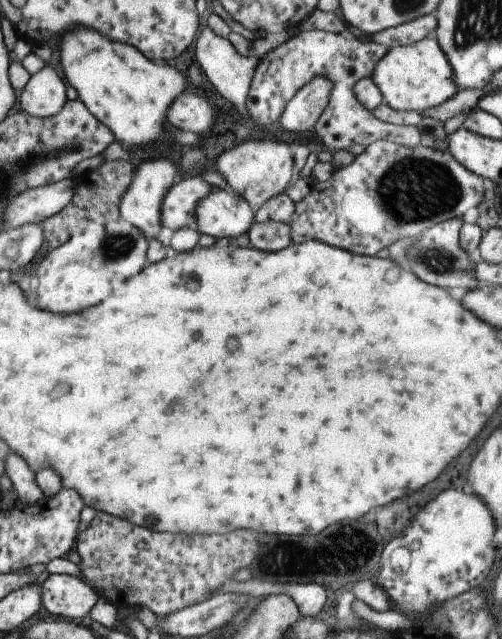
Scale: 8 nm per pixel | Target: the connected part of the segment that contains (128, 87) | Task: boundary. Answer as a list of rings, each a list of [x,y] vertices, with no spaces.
[[[79,26],[77,31],[67,30],[58,39],[56,46],[65,81],[75,89],[77,99],[83,101],[87,111],[113,133],[115,141],[118,141],[125,151],[129,147],[143,147],[165,139],[165,109],[169,105],[169,99],[191,89],[186,77],[177,73],[171,65],[167,67],[163,63],[153,63],[133,46],[112,42],[105,35],[99,35],[98,31],[91,31],[89,27]]]

